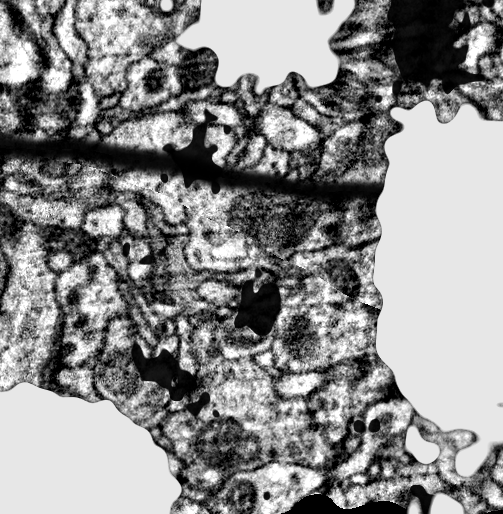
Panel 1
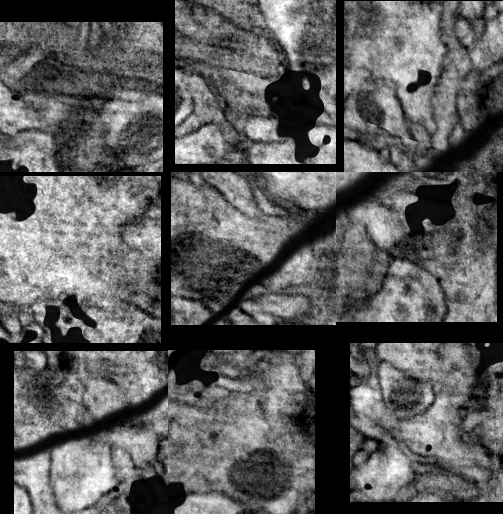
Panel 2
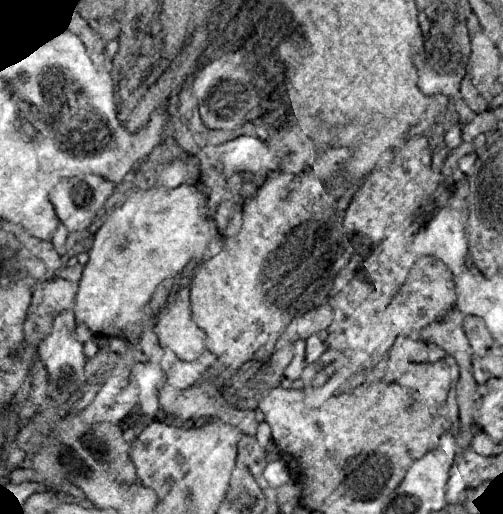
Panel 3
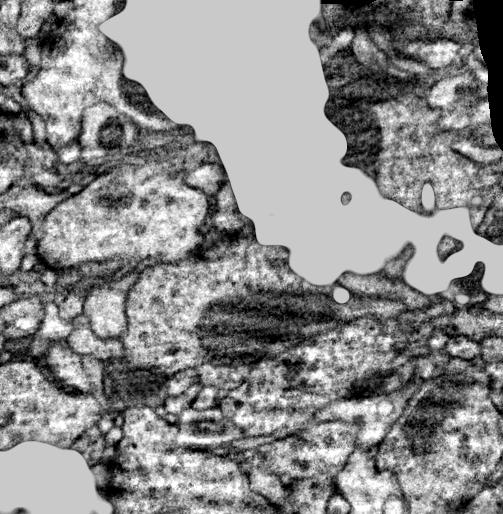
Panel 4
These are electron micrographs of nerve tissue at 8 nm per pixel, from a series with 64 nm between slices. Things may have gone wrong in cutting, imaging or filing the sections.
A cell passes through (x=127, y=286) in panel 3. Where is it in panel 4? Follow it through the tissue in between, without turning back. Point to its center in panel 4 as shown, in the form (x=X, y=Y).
(x=136, y=211)

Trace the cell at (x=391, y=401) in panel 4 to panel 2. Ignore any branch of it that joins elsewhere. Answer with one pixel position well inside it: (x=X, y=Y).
(x=105, y=402)

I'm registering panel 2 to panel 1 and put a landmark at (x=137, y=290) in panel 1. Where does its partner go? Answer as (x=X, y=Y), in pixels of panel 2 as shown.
(x=364, y=302)

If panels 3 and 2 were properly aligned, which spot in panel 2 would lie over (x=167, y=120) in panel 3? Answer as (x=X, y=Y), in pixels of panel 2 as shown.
(x=218, y=78)

